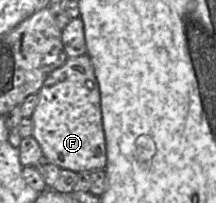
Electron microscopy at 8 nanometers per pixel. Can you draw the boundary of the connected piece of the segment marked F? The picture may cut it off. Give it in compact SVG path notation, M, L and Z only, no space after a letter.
M88 54L67 58L63 65L54 69L46 77L37 95L38 102L30 119L33 122L32 136L40 145L43 155L60 169L68 169L74 172L90 172L95 169L106 168L107 147L102 122L100 87Z

